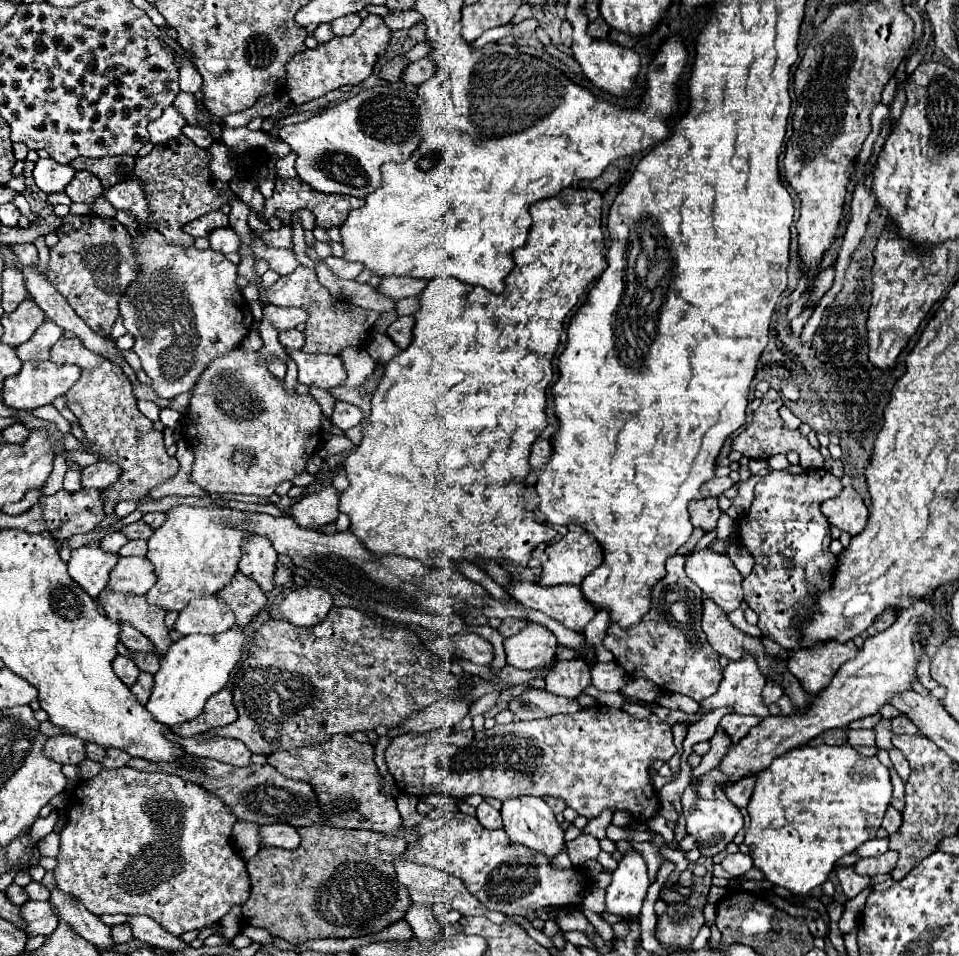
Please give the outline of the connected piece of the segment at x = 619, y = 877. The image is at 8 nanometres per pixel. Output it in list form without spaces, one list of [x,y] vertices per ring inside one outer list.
[[[637,850],[623,854],[607,888],[607,912],[619,914],[621,918],[639,914],[647,888],[649,878],[643,856]]]

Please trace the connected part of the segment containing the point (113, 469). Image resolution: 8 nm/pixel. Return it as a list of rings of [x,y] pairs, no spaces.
[[[99,460],[97,464],[81,470],[81,486],[103,490],[103,488],[115,484],[115,480],[119,478],[119,470],[121,468],[117,468],[117,464],[109,464],[109,462]]]

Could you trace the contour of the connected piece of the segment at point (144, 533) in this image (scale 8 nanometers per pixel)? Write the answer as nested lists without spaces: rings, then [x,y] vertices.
[[[133,522],[133,524],[129,524],[127,528],[123,528],[123,532],[133,540],[133,538],[143,538],[143,540],[149,540],[151,538],[151,534],[153,534],[153,530],[145,524],[145,522]]]

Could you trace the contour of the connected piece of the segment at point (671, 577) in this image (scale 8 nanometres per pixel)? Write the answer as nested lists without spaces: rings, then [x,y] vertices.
[[[675,554],[667,560],[667,576],[657,582],[657,588],[653,588],[653,608],[647,616],[643,616],[643,622],[633,628],[617,628],[617,624],[611,624],[607,630],[607,636],[603,638],[603,646],[615,656],[615,662],[631,676],[631,678],[647,678],[657,688],[665,692],[679,692],[685,694],[697,702],[713,696],[717,692],[717,686],[721,682],[721,666],[719,666],[719,654],[713,652],[713,648],[707,644],[707,636],[701,630],[701,588],[683,570],[685,556]]]

